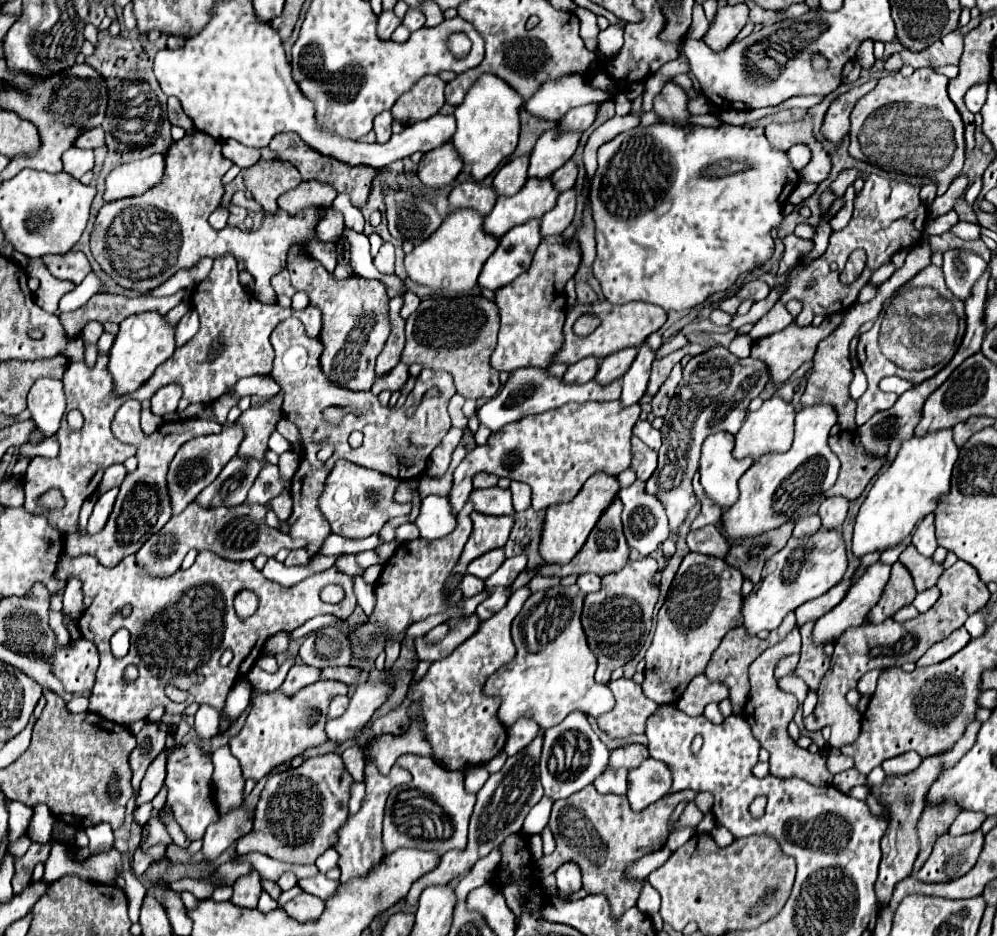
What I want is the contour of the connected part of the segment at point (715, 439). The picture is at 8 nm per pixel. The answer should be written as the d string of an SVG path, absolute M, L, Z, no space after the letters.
M713 433L705 439L701 451L701 485L721 507L731 507L739 499L737 481L753 465L751 457L733 457L733 439L731 433Z

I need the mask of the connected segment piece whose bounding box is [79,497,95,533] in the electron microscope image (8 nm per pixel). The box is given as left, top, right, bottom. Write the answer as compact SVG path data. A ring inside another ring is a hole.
M91 497L91 499L87 499L87 501L83 503L81 515L79 515L79 531L81 531L81 533L85 533L85 527L87 527L87 519L89 519L91 511L93 511L93 505L95 505L95 497Z

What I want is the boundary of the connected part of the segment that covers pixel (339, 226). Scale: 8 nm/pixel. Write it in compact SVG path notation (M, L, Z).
M325 207L325 217L317 225L317 237L321 241L337 243L343 235L343 229L345 229L343 215L339 211L335 211L333 207Z

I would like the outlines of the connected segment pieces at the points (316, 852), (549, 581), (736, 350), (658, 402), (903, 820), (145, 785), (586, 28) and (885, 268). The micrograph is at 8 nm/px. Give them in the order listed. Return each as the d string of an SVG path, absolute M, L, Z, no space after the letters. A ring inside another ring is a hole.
M337 753L319 755L307 759L297 769L275 773L267 781L257 803L253 831L237 841L237 855L257 851L277 861L315 863L315 859L335 843L337 829L347 819L351 783L353 777L349 777L341 755ZM327 775L331 775L331 785Z
M537 575L537 577L533 577L531 579L531 583L529 583L529 587L531 587L531 591L535 593L535 591L539 591L539 589L549 589L551 585L559 585L559 577L545 577L545 575Z
M737 335L737 337L733 339L733 343L729 345L729 351L731 351L735 357L739 357L739 359L749 357L749 351L751 351L751 339L749 339L747 335Z
M675 365L673 371L671 371L671 375L663 383L663 387L659 389L659 393L655 397L652 397L652 413L657 415L657 417L663 417L665 415L667 405L669 405L669 399L671 399L671 395L675 395L675 389L677 389L677 385L681 381L681 371L683 371L683 367L681 365Z
M971 721L963 733L963 737L951 747L947 749L947 753L937 753L937 755L931 755L931 757L925 757L923 763L907 773L907 775L889 775L885 777L885 781L879 785L879 787L871 787L871 795L873 797L879 797L881 805L885 805L887 813L889 813L889 825L887 825L887 833L883 835L881 839L881 853L883 853L883 859L881 859L881 865L879 865L879 879L875 883L875 893L879 897L879 903L883 907L889 905L889 899L891 899L891 893L893 893L893 887L909 877L913 873L913 863L919 855L919 837L917 837L917 823L919 823L919 817L925 809L925 797L927 797L927 789L931 789L931 785L937 781L937 777L953 767L959 757L963 757L975 743L975 737L977 737L977 731L979 731L981 723L979 721Z
M165 751L149 765L149 769L147 769L147 773L145 773L143 781L141 781L141 787L139 787L139 795L135 799L137 807L143 805L143 803L153 801L153 797L161 791L163 777L165 777L165 773L163 773L163 757L165 757Z
M581 7L575 9L575 15L581 21L579 35L581 35L583 43L585 43L585 47L591 49L591 51L595 51L595 47L597 47L597 35L599 35L599 27L597 27L595 15L589 9L581 9Z
M889 262L881 266L873 273L869 283L879 286L884 283L887 279L889 279L895 271L895 265L892 262Z

